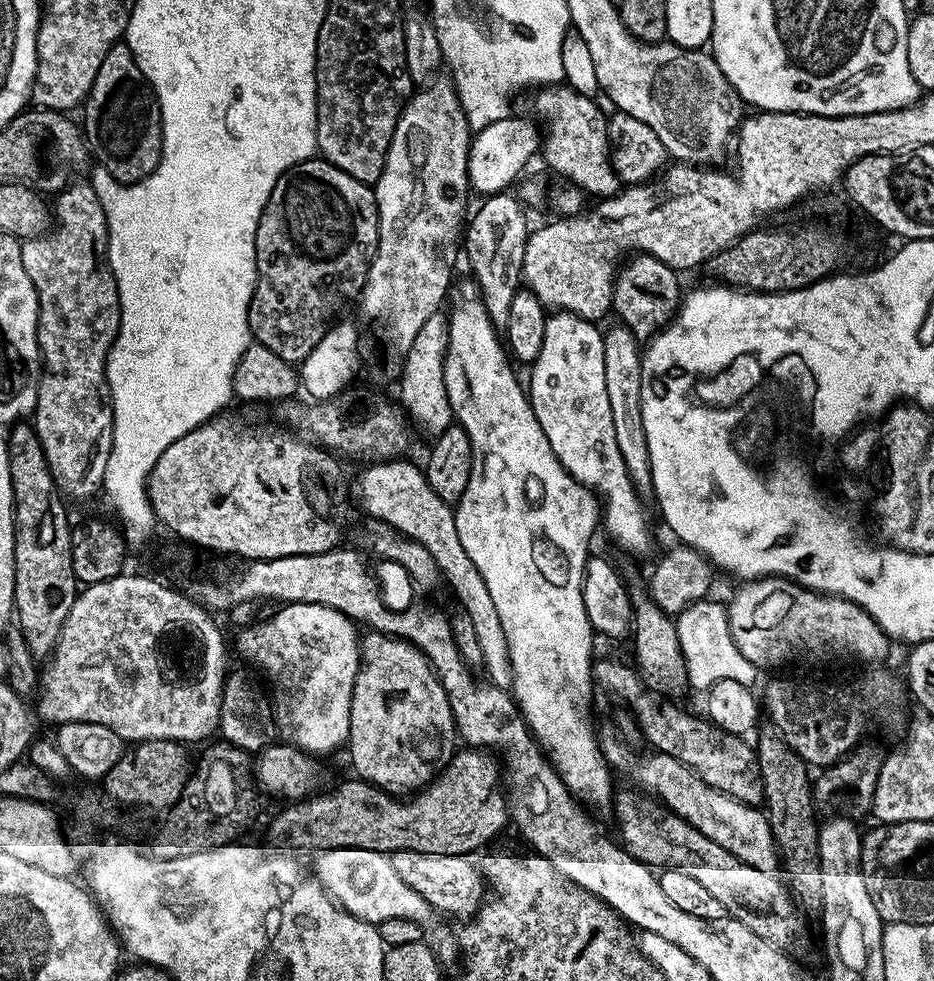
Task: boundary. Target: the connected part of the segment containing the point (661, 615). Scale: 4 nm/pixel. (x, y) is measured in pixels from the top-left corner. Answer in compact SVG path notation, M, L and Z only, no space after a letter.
M628 558L618 571L628 583L628 597L632 603L632 619L634 621L634 641L636 640L635 667L642 677L643 683L652 692L663 694L668 698L676 698L688 684L687 662L684 660L682 646L679 644L676 620L661 610L648 593L645 577L640 577L640 568L635 559Z

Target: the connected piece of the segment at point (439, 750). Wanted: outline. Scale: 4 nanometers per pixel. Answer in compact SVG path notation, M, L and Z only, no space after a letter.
M368 630L365 633L363 633L360 642L361 666L356 675L354 692L352 694L352 701L350 702L350 730L348 731L346 749L348 748L349 754L352 755L352 764L356 767L355 775L359 779L367 780L370 784L375 784L376 787L384 789L385 792L391 792L393 794L415 794L420 789L426 787L427 784L431 784L441 765L451 760L454 755L454 747L452 748L452 736L454 740L452 707L448 701L446 690L440 685L440 679L432 671L431 664L428 663L428 659L426 659L420 649L415 648L407 640L389 636L387 632Z

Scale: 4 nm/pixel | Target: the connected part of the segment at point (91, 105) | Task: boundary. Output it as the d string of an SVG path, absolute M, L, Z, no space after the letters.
M118 42L106 50L83 112L82 131L95 163L120 184L137 184L156 169L164 141L160 104L127 43Z

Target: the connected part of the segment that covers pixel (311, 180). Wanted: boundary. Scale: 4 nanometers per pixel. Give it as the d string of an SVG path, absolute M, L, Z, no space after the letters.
M323 158L304 160L301 164L295 164L293 168L287 168L278 178L278 182L262 210L260 221L256 227L256 275L258 279L256 289L252 291L252 301L248 307L248 325L252 331L253 341L274 350L274 354L278 354L278 358L282 358L286 362L297 366L303 364L310 354L310 350L314 346L318 346L318 342L322 342L322 338L328 333L328 329L339 317L336 315L351 300L353 303L364 291L364 279L368 276L368 267L372 264L379 241L380 215L376 205L376 193L369 185L358 182L358 178L350 178L350 174L338 170L338 166L334 166L329 160Z

